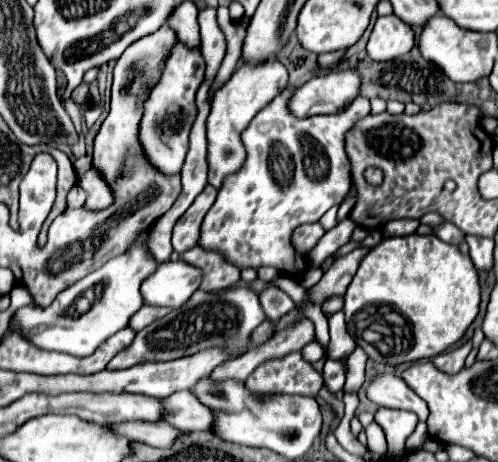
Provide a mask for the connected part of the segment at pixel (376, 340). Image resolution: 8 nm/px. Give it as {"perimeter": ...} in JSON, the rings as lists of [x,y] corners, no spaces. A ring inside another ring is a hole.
{"perimeter":[[[391,236],[373,246],[361,260],[357,274],[353,276],[345,296],[343,314],[347,330],[355,338],[367,356],[383,364],[403,364],[437,356],[455,344],[479,312],[479,278],[469,256],[463,256],[457,246],[451,246],[437,236]]]}

